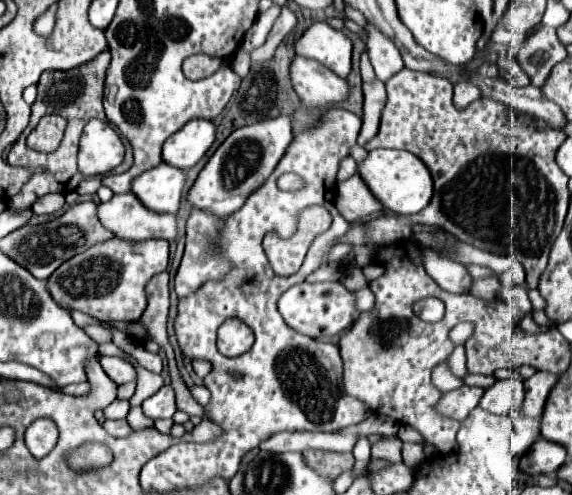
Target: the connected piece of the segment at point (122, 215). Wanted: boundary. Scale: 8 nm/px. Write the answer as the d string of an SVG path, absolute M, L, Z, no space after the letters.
M133 193L113 195L107 203L97 205L97 213L101 223L121 239L175 241L177 237L177 217L147 209Z

